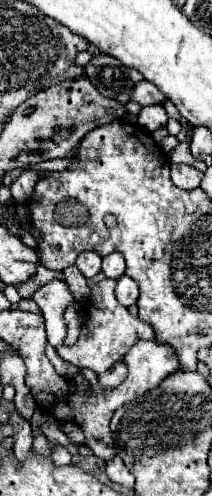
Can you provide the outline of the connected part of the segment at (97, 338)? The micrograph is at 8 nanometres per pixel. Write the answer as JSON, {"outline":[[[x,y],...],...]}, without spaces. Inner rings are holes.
{"outline":[[[101,280],[99,284],[93,286],[91,296],[95,296],[97,300],[91,300],[91,304],[87,306],[87,318],[81,328],[81,336],[79,336],[77,344],[75,346],[59,346],[57,354],[69,364],[73,364],[77,368],[89,368],[97,376],[101,376],[115,362],[123,360],[123,356],[135,342],[151,340],[151,338],[155,338],[155,334],[153,334],[153,326],[149,322],[143,322],[137,316],[129,314],[129,310],[117,302],[115,280]]]}

